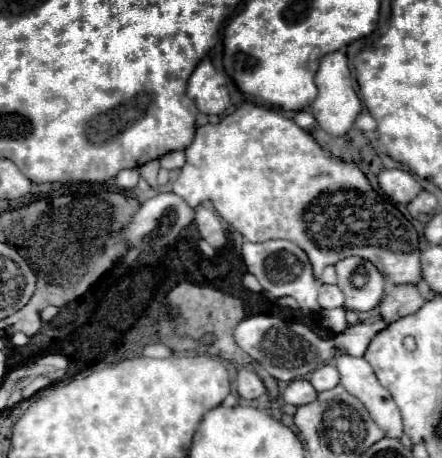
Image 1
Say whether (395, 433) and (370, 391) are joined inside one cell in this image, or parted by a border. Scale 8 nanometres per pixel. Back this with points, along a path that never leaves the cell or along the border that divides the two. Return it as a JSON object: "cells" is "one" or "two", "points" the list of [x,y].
{"cells":"one","points":[[383,413]]}

